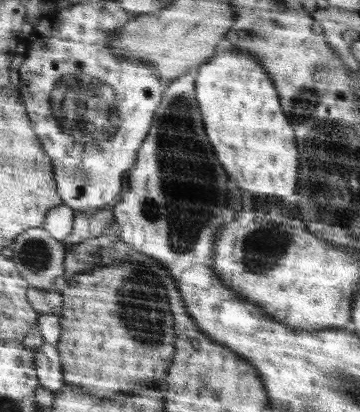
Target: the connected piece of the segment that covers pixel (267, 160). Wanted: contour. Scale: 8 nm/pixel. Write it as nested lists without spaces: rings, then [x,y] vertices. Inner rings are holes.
[[[225,52],[219,58],[211,60],[207,66],[203,66],[199,74],[198,99],[207,134],[216,148],[218,159],[230,174],[230,180],[234,180],[244,191],[251,192],[258,200],[273,197],[294,199],[299,176],[299,149],[293,126],[283,114],[278,92],[273,88],[273,82],[265,70],[243,52]]]

